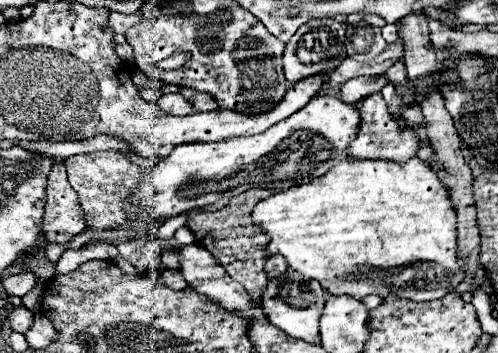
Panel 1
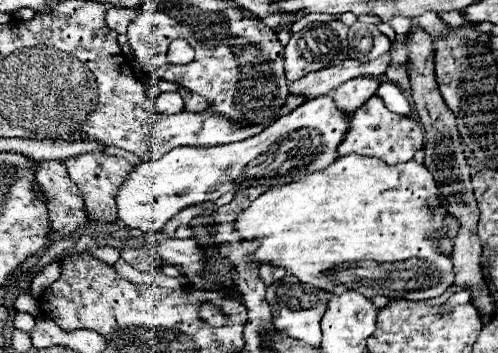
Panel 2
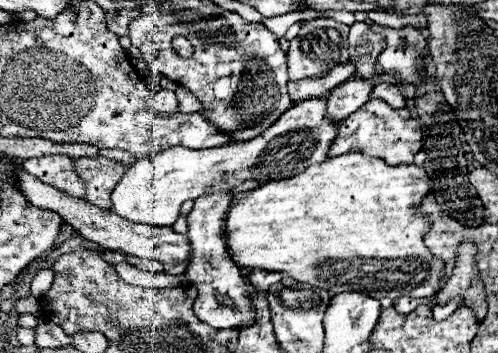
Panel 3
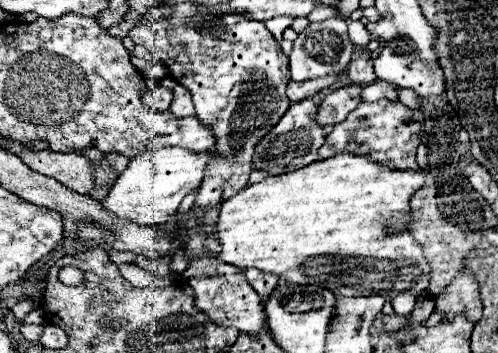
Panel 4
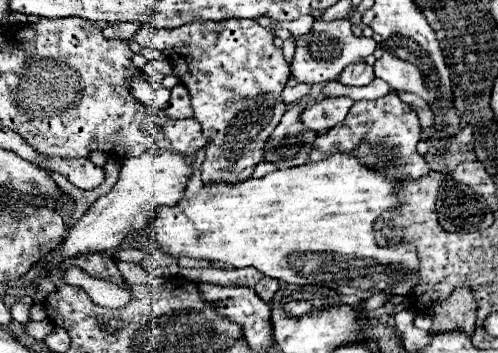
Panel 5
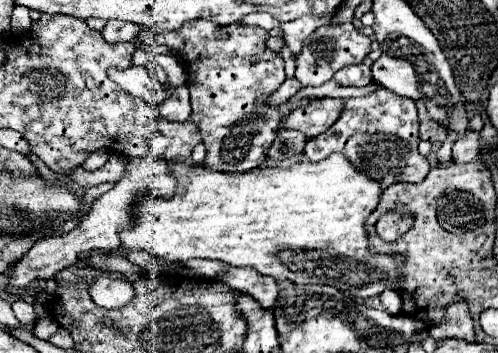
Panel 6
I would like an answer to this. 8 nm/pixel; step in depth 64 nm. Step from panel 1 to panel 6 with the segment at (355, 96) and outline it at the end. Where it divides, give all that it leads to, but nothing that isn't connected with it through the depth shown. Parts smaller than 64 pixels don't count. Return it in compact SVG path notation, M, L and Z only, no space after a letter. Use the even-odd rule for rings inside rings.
M322 98L316 102L310 102L308 106L292 110L284 118L284 128L304 132L308 138L314 138L322 132L326 132L340 116L342 112L342 98Z

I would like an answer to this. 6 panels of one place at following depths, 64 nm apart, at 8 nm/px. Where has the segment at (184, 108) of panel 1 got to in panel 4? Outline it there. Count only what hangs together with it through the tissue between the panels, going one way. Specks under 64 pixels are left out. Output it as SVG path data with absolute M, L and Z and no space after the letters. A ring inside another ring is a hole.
M158 84L156 88L148 88L142 94L142 100L154 108L154 110L168 110L170 102L172 102L172 90L164 88L162 84Z

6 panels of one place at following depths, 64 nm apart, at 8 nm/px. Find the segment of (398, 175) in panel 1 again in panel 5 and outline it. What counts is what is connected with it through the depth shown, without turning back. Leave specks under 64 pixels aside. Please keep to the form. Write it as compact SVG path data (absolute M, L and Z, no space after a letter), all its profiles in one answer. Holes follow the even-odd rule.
M332 154L326 160L274 170L262 178L248 178L236 184L202 184L194 198L182 198L176 206L160 206L156 210L156 218L144 232L172 258L204 258L224 262L232 268L254 266L264 276L284 280L288 284L328 286L340 294L356 294L360 300L368 300L376 292L406 296L418 282L416 252L412 246L378 248L372 236L374 220L384 210L396 208L398 200L394 196L394 188L398 184L400 180L382 176L348 154Z

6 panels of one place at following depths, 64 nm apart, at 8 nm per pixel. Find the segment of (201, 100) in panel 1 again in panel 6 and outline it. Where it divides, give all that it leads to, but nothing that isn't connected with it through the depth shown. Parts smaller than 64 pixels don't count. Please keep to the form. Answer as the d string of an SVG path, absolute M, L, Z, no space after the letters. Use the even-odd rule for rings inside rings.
M180 86L172 92L170 98L166 98L160 106L158 106L160 114L164 116L164 120L170 122L186 122L190 120L190 96L188 96L188 86Z

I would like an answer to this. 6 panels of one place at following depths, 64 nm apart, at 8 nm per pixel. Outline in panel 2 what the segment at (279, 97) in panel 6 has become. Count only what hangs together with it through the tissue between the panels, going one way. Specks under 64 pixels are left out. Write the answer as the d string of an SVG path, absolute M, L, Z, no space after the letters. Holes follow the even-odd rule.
M382 56L372 62L360 62L360 60L346 58L334 64L332 68L322 68L318 72L310 72L308 76L296 82L290 82L288 90L292 96L304 96L306 100L318 98L324 94L332 94L340 84L344 84L350 78L358 78L358 76L380 78L386 72L386 68L388 68L388 56Z

